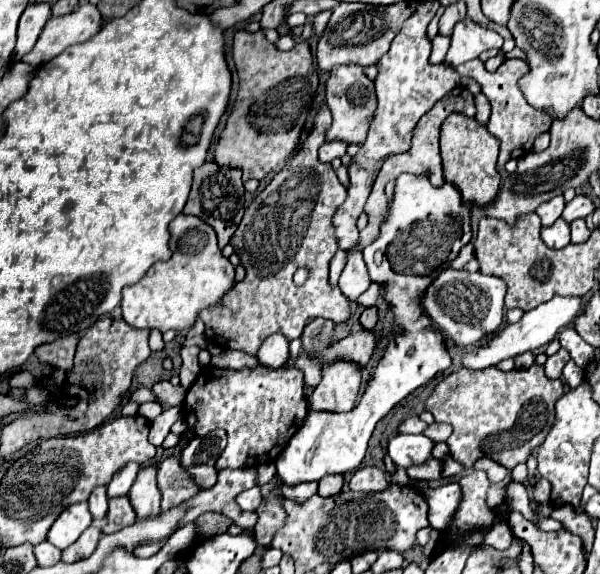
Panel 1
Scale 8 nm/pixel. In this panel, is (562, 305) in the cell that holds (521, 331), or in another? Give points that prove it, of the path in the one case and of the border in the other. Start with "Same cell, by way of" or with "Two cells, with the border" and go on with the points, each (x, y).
Same cell, by way of (541, 320)

